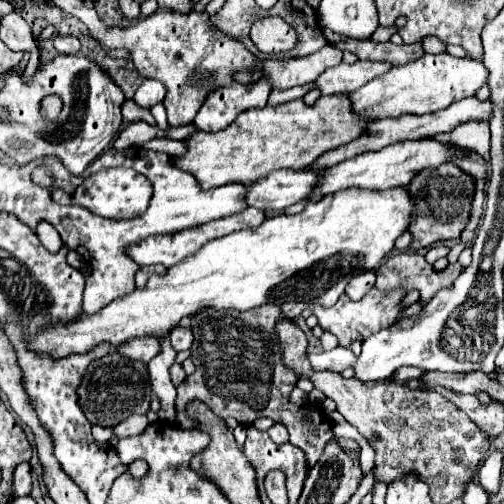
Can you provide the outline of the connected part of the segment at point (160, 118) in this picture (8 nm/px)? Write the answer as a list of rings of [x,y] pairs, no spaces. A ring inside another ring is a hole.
[[[162,104],[152,106],[152,108],[150,108],[150,112],[152,112],[152,116],[156,118],[156,126],[158,126],[160,130],[168,130],[168,128],[170,128],[170,124],[166,122],[166,110],[164,110],[164,106],[162,106]]]

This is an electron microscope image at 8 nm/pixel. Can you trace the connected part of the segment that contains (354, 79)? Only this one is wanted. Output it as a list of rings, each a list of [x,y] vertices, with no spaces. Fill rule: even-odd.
[[[356,60],[354,64],[338,64],[334,68],[328,68],[318,80],[316,88],[322,90],[322,94],[338,94],[338,92],[354,92],[368,80],[374,80],[376,76],[382,76],[388,72],[392,64],[388,62],[370,62],[370,60]]]

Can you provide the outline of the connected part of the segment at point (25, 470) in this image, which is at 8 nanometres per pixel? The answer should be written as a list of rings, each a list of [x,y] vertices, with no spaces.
[[[30,462],[18,464],[18,468],[14,472],[12,490],[14,490],[14,496],[30,494],[30,490],[32,490],[32,468],[30,468]]]

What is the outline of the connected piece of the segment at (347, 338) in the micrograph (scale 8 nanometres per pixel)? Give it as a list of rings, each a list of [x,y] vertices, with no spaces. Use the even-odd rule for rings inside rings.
[[[372,288],[362,300],[358,300],[358,302],[354,302],[354,300],[350,300],[346,294],[344,296],[340,296],[340,300],[336,302],[336,306],[332,306],[332,308],[320,308],[318,304],[310,304],[310,310],[316,314],[316,318],[318,318],[319,325],[324,328],[324,330],[328,330],[328,332],[332,332],[338,340],[340,340],[340,346],[350,346],[350,342],[354,342],[354,340],[364,340],[364,338],[368,338],[370,334],[374,334],[374,332],[378,332],[378,330],[382,330],[382,328],[388,328],[388,326],[392,326],[396,320],[398,320],[398,316],[400,316],[400,306],[398,306],[398,302],[400,302],[400,298],[404,296],[404,292],[390,292],[390,294],[382,294],[382,292],[378,292],[376,288]]]

